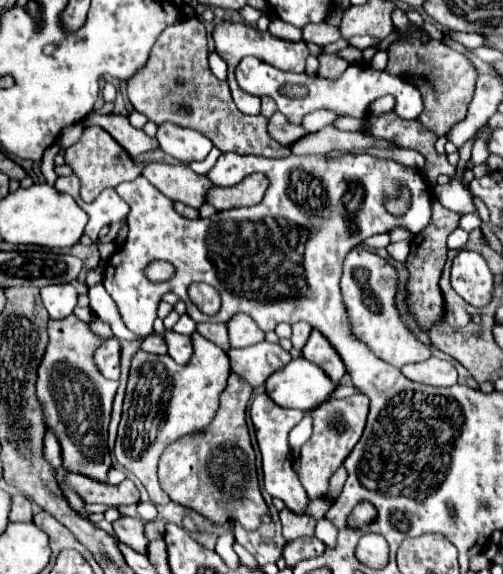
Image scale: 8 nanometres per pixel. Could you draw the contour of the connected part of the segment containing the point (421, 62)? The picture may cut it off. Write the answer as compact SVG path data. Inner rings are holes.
M414 23L408 25L406 33L402 33L398 27L394 27L394 31L396 41L392 41L392 45L388 47L388 65L384 71L406 79L422 93L424 111L418 115L418 121L440 137L450 129L450 125L464 119L476 87L476 67L466 55L452 51L436 39L422 43L422 29Z

